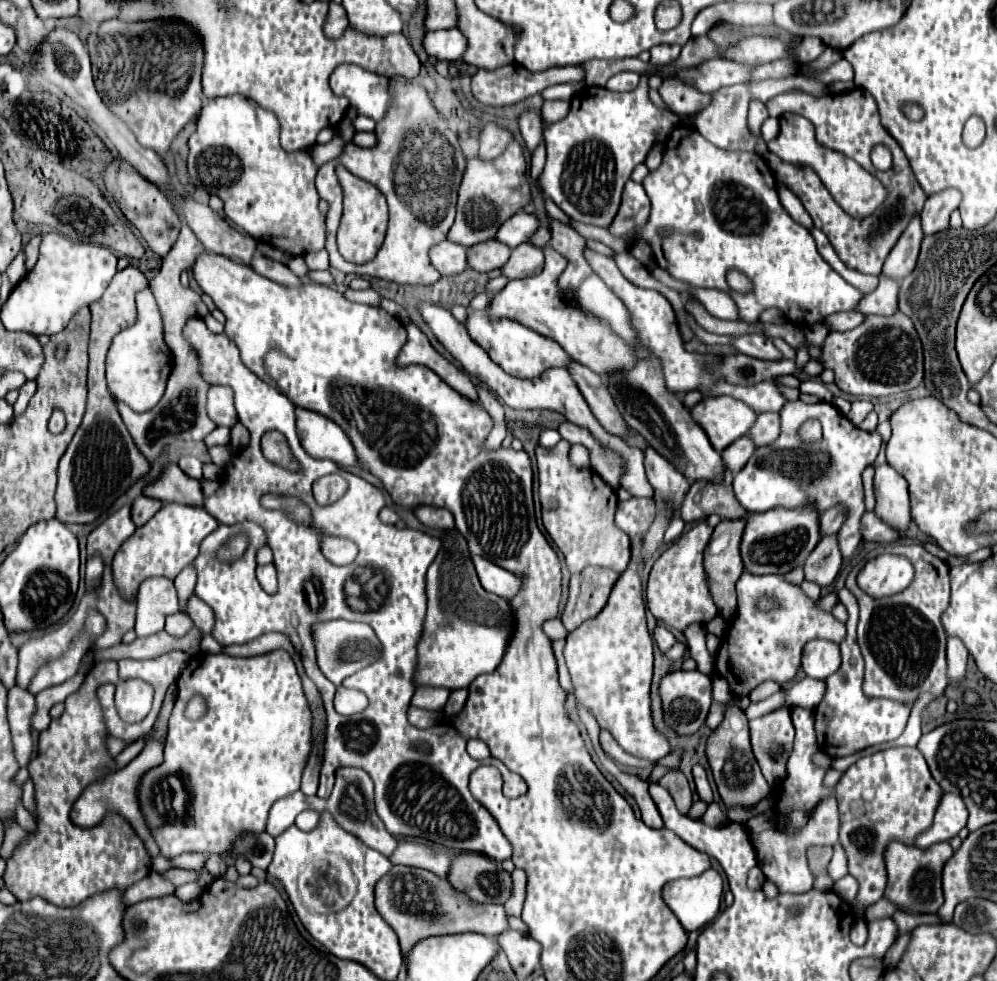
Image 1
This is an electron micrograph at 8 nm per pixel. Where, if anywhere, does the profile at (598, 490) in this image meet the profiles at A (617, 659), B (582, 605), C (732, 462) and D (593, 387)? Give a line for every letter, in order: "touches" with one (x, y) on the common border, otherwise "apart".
A: touches (626, 534)
B: touches (597, 565)
C: apart
D: apart

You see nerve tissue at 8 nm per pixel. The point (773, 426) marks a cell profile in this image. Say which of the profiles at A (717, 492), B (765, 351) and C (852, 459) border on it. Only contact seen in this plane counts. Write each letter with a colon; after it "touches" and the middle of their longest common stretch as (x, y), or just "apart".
A: apart
B: apart
C: touches (776, 435)

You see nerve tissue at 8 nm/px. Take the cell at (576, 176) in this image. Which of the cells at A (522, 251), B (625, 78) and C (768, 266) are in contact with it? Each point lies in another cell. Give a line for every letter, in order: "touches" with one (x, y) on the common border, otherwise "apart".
A: apart
B: touches (624, 91)
C: touches (672, 130)

